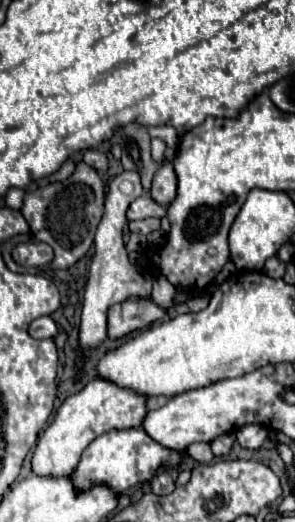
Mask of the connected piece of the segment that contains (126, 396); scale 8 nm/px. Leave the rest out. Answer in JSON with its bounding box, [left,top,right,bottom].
[31,378,145,476]

